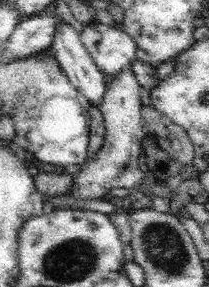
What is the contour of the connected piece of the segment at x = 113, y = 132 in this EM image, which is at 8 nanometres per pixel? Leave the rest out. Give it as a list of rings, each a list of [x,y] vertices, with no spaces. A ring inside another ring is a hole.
[[[131,69],[121,70],[107,85],[107,91],[100,105],[105,125],[103,146],[100,146],[101,150],[93,158],[87,158],[81,172],[75,175],[73,183],[69,184],[67,192],[61,195],[81,200],[96,198],[103,200],[109,198],[108,194],[113,188],[132,189],[144,182],[155,196],[170,199],[175,196],[175,189],[169,188],[165,183],[153,185],[151,180],[146,178],[147,174],[141,172],[139,168],[139,154],[142,152],[143,138],[146,136],[141,126],[144,108],[141,102],[141,86]]]

